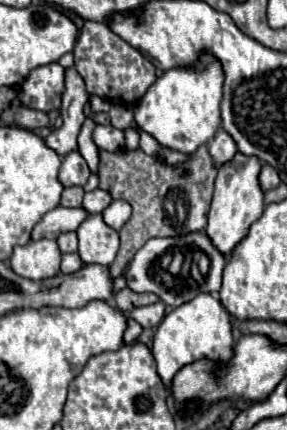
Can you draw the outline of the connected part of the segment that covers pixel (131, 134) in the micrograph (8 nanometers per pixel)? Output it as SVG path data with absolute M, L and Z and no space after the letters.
M131 125L129 128L124 130L125 133L125 148L127 150L135 150L139 147L139 139L140 139L140 134L138 132L138 129L133 125Z

